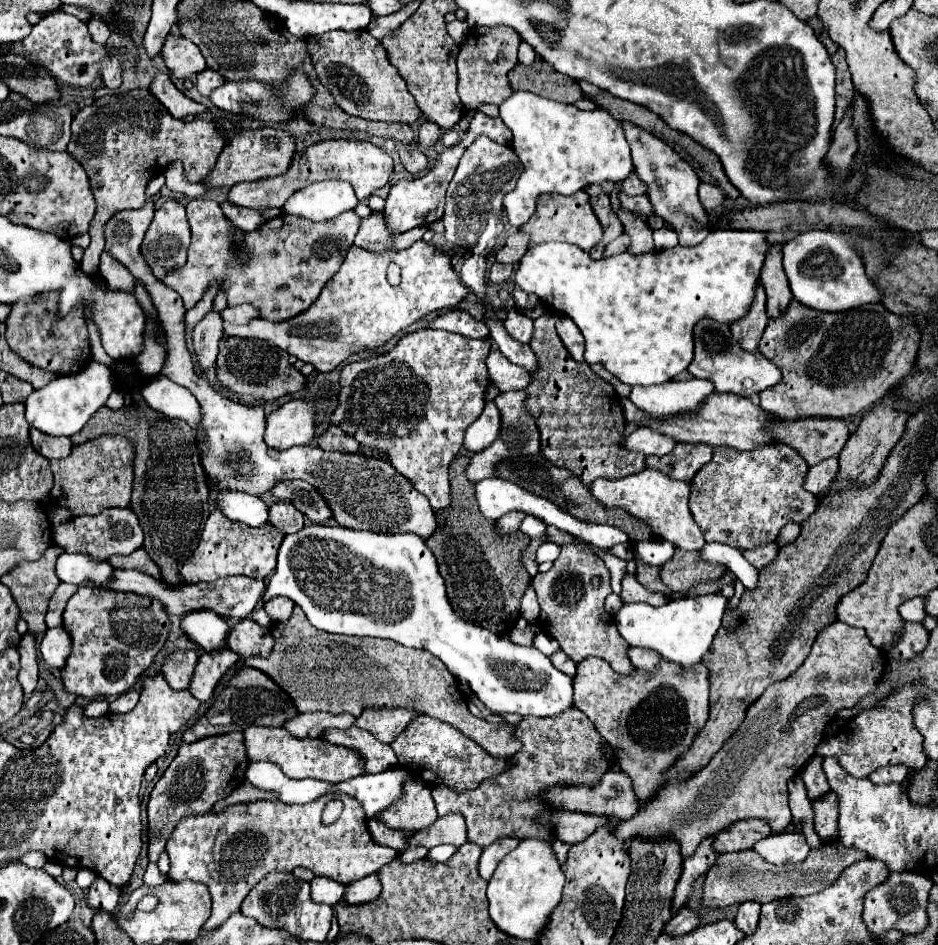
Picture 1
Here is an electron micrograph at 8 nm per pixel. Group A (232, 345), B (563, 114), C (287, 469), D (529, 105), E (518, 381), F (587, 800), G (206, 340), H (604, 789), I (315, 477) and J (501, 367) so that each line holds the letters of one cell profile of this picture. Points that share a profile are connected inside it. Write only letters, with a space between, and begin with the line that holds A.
A
B D
C I
E J
F H
G

